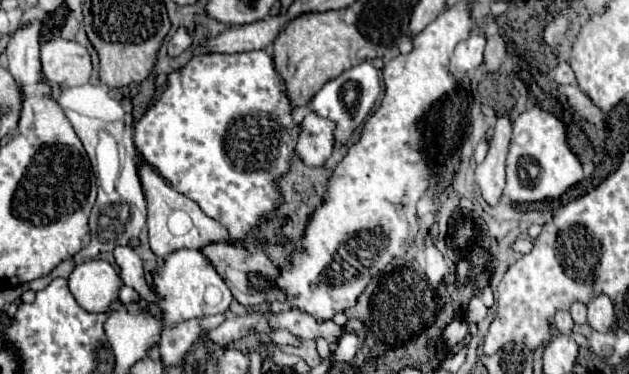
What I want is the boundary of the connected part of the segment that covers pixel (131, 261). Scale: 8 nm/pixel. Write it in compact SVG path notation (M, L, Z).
M116 246L114 248L114 258L116 264L120 266L120 278L126 286L134 288L136 292L140 292L148 302L154 302L154 294L150 290L150 286L144 280L142 274L142 260L138 258L138 254L130 248L130 246Z

